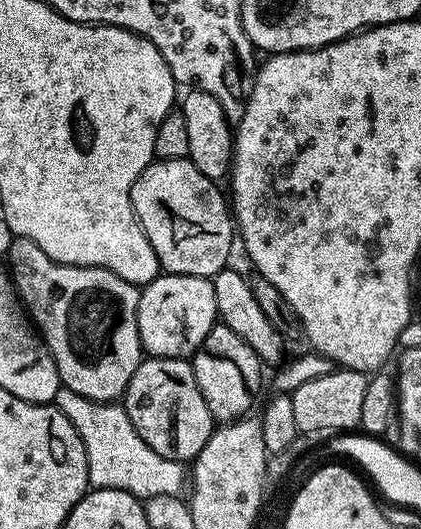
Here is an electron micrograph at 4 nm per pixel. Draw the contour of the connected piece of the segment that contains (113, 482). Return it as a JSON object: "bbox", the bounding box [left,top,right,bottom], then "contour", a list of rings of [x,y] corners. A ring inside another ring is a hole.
{"bbox":[53,386,186,498],"contour":[[[64,386],[56,392],[53,404],[72,422],[84,442],[87,474],[93,488],[123,490],[138,498],[148,498],[153,495],[176,496],[184,484],[186,487],[186,465],[179,460],[164,460],[151,450],[151,446],[139,437],[124,405],[89,400]]]}

